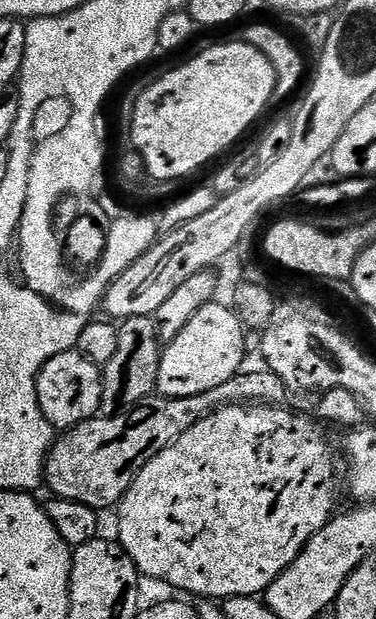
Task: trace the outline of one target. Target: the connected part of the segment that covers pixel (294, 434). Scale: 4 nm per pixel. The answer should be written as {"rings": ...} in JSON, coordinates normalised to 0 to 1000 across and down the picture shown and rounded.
{"rings":[[[614,656],[614,658],[606,658],[606,659],[588,659],[588,661],[585,661],[585,662],[574,662],[574,664],[572,664],[572,666],[566,666],[566,669],[561,669],[561,672],[556,672],[556,674],[553,674],[553,675],[543,675],[543,682],[521,682],[521,688],[511,688],[511,695],[489,695],[489,701],[479,701],[479,708],[468,708],[468,714],[457,714],[457,716],[455,716],[455,717],[449,717],[449,721],[444,721],[444,724],[439,724],[439,725],[436,725],[436,727],[426,727],[426,733],[415,733],[415,740],[404,740],[404,746],[394,746],[394,753],[383,753],[383,759],[372,759],[372,766],[370,766],[370,767],[367,767],[367,769],[364,769],[364,771],[362,771],[362,772],[359,772],[359,775],[356,775],[356,777],[354,777],[354,779],[351,779],[351,785],[348,785],[348,787],[346,787],[346,790],[340,790],[340,792],[338,792],[338,795],[335,795],[335,796],[332,796],[332,798],[330,798],[330,805],[327,805],[327,806],[324,806],[324,811],[322,811],[322,814],[316,814],[316,816],[311,816],[311,821],[309,821],[309,822],[311,822],[311,827],[314,827],[314,834],[316,834],[316,840],[319,840],[319,859],[316,859],[316,869],[314,869],[314,877],[316,877],[316,879],[322,879],[322,882],[324,882],[324,885],[327,885],[327,887],[330,887],[330,889],[332,889],[332,890],[335,890],[335,895],[338,895],[338,898],[343,898],[343,900],[346,900],[346,906],[351,906],[351,908],[354,908],[354,911],[359,911],[359,913],[362,913],[362,916],[367,916],[367,921],[370,921],[370,926],[375,926],[375,929],[378,929],[378,931],[380,931],[380,932],[388,932],[388,931],[402,931],[402,934],[404,934],[404,935],[410,935],[410,937],[423,937],[423,940],[426,940],[426,942],[431,942],[431,943],[455,943],[455,947],[457,947],[457,948],[463,948],[463,950],[476,950],[476,953],[479,953],[479,955],[484,955],[484,956],[508,956],[508,960],[511,960],[511,961],[516,961],[516,963],[537,963],[537,964],[527,964],[527,966],[545,966],[545,968],[548,968],[548,969],[551,969],[551,971],[559,971],[559,973],[588,973],[588,971],[593,971],[593,969],[604,969],[604,968],[606,968],[606,966],[617,966],[617,964],[620,964],[620,963],[686,963],[686,961],[689,961],[689,960],[697,960],[697,958],[705,958],[705,955],[707,955],[707,950],[710,950],[710,948],[713,948],[713,947],[723,947],[723,940],[734,940],[734,934],[745,934],[745,927],[747,927],[747,926],[750,926],[750,924],[753,924],[753,922],[755,922],[755,921],[766,921],[766,914],[777,914],[777,908],[779,908],[779,906],[782,906],[782,905],[785,905],[785,901],[790,901],[790,898],[795,898],[795,895],[801,895],[801,892],[803,892],[803,890],[806,890],[806,889],[811,889],[811,885],[814,885],[814,879],[816,879],[816,877],[819,877],[819,874],[824,874],[824,872],[827,872],[827,871],[830,871],[830,869],[832,869],[832,868],[835,868],[835,866],[838,866],[838,864],[840,864],[840,863],[843,863],[843,861],[846,861],[846,859],[848,859],[848,858],[851,858],[851,856],[862,856],[862,850],[864,850],[864,848],[867,848],[867,845],[870,845],[870,843],[875,843],[875,840],[878,840],[878,838],[883,838],[883,835],[886,835],[886,834],[888,834],[888,832],[891,832],[891,827],[894,827],[894,822],[888,822],[888,737],[886,737],[886,733],[883,733],[883,732],[880,732],[880,730],[878,730],[878,717],[875,717],[875,714],[872,714],[872,712],[867,712],[867,711],[864,711],[864,708],[862,708],[862,706],[856,706],[856,698],[854,698],[854,695],[851,695],[851,693],[846,693],[846,691],[843,691],[843,688],[846,688],[846,690],[848,690],[848,687],[846,687],[846,685],[843,685],[843,683],[838,683],[838,680],[835,680],[835,679],[832,679],[832,677],[824,677],[824,675],[819,675],[819,679],[811,679],[811,675],[809,675],[809,674],[803,674],[803,672],[779,672],[779,669],[777,669],[777,667],[771,667],[771,666],[750,666],[750,664],[761,664],[761,662],[742,662],[742,661],[739,661],[739,659],[737,659],[737,658],[729,658],[729,656]]]}

